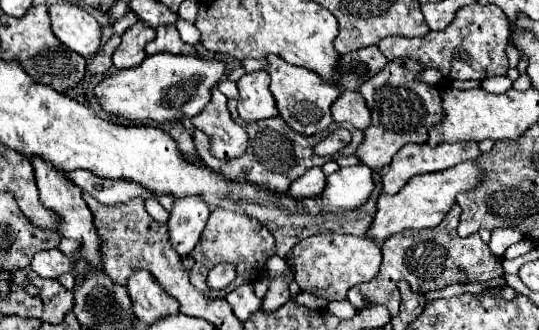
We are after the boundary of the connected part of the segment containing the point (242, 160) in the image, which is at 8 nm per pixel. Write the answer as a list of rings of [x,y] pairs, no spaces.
[[[228,100],[228,110],[230,110],[234,122],[238,122],[242,128],[246,128],[246,134],[248,134],[248,148],[246,148],[246,152],[244,152],[242,156],[238,156],[238,158],[228,160],[228,162],[216,160],[216,158],[210,154],[208,136],[206,136],[204,132],[200,132],[200,130],[194,130],[192,138],[194,138],[194,146],[196,146],[196,152],[198,152],[200,160],[202,160],[206,166],[210,166],[210,168],[220,170],[224,176],[228,176],[228,178],[232,178],[232,180],[248,180],[248,182],[252,182],[252,184],[260,184],[260,186],[266,186],[266,188],[272,188],[272,190],[278,190],[278,192],[286,192],[288,186],[290,186],[296,178],[300,178],[306,170],[310,170],[310,168],[314,168],[314,166],[322,166],[322,164],[326,164],[326,160],[336,158],[336,156],[330,156],[330,158],[314,156],[312,148],[314,148],[324,136],[328,136],[330,132],[334,132],[338,126],[340,126],[340,128],[348,128],[348,130],[352,132],[352,142],[342,150],[342,152],[346,152],[346,154],[354,154],[354,150],[358,148],[358,144],[360,144],[362,138],[364,138],[364,134],[362,134],[360,130],[356,130],[356,128],[354,128],[352,124],[348,124],[348,122],[344,122],[344,124],[336,124],[336,122],[334,122],[324,134],[302,136],[302,134],[296,134],[292,128],[288,128],[288,124],[286,124],[280,116],[272,118],[272,130],[250,130],[252,126],[250,126],[248,122],[244,122],[244,120],[238,116],[238,112],[236,112],[236,100]]]

